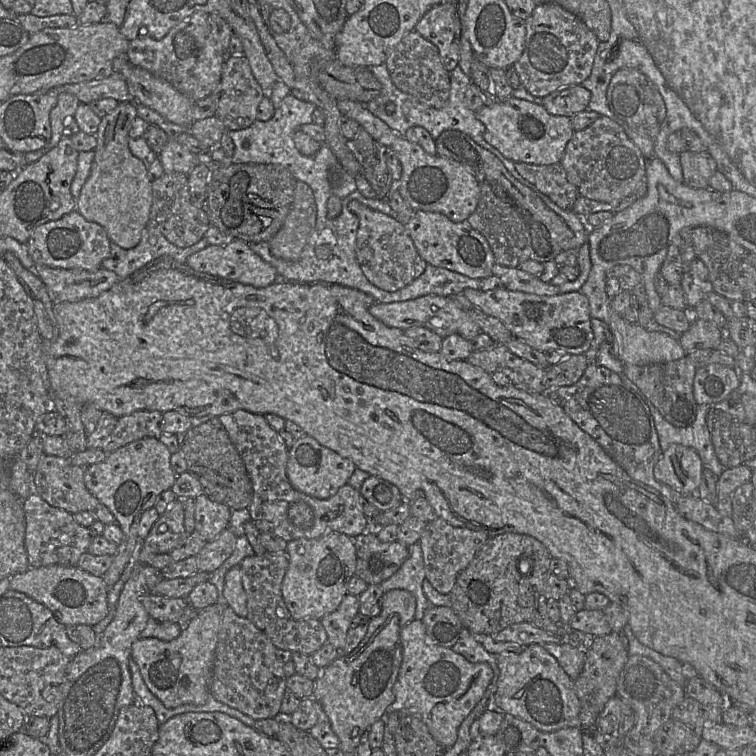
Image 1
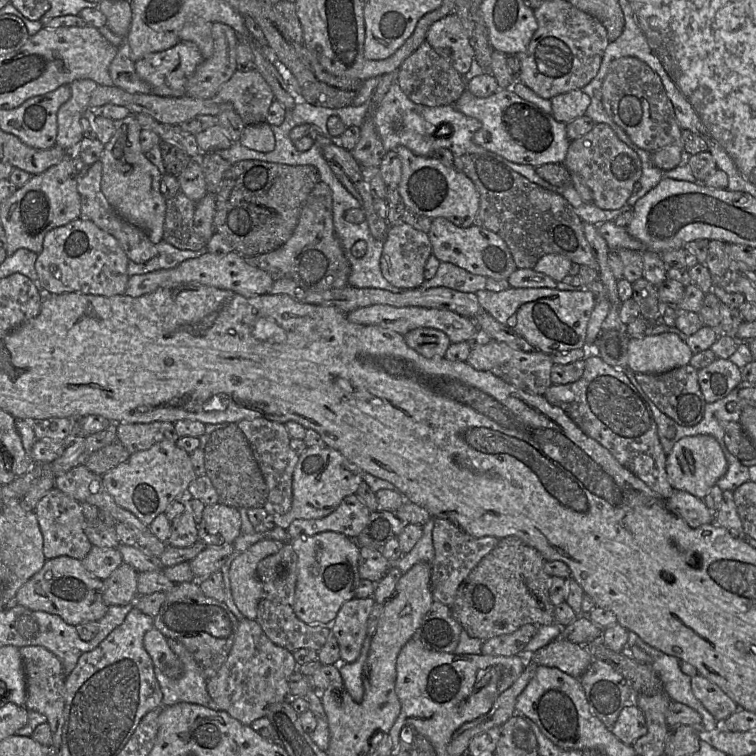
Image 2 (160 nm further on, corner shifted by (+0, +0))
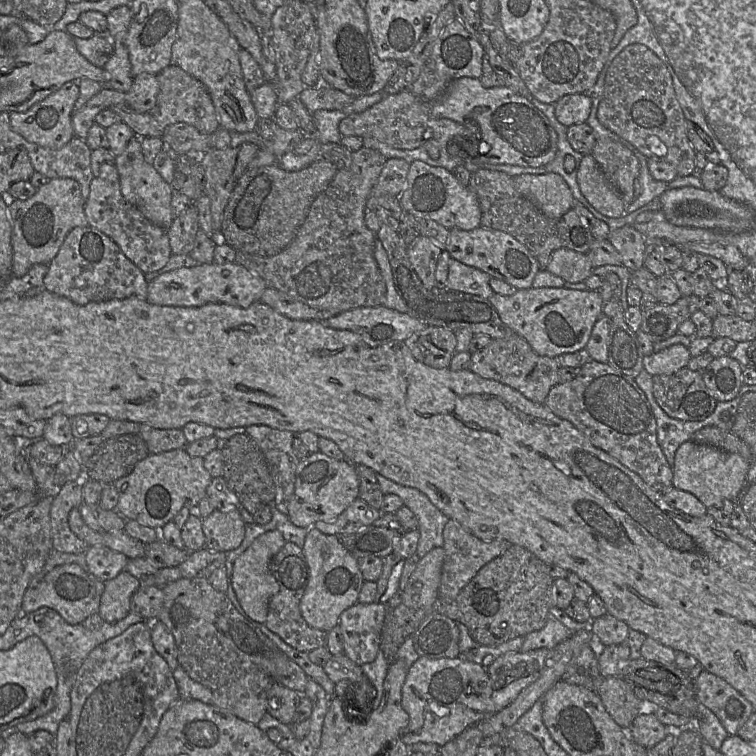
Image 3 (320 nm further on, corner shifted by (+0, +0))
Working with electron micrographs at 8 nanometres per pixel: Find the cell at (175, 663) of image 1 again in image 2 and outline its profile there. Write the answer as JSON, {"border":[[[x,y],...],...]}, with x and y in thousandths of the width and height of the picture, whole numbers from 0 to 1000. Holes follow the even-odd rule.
{"border":[[[206,831],[196,833],[189,844],[192,860],[198,866],[205,886],[225,898],[235,898],[242,890],[237,869],[222,853],[221,844]]]}

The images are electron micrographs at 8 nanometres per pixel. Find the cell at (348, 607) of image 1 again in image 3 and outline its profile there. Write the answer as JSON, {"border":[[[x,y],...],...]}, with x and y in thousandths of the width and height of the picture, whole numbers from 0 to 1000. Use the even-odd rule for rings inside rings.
{"border":[[[472,796],[455,807],[447,828],[454,841],[455,865],[478,881],[496,873],[504,849],[511,800]]]}

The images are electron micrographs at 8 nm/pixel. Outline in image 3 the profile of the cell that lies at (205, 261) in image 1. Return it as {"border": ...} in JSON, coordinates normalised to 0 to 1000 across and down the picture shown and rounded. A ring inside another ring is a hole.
{"border":[[[286,347],[239,353],[218,360],[197,372],[194,397],[202,402],[230,405],[266,405],[274,401],[299,401],[327,407],[344,398],[352,372],[315,347],[288,349]]]}

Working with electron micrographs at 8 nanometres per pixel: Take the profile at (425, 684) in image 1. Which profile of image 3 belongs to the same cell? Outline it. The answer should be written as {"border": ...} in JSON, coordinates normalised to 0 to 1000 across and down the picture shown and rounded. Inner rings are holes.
{"border":[[[724,857],[700,862],[671,862],[652,872],[646,880],[622,876],[611,868],[582,872],[556,868],[540,884],[532,907],[530,929],[533,938],[541,946],[541,955],[529,967],[528,978],[540,987],[550,983],[575,983],[586,987],[618,963],[628,960],[632,955],[675,933],[692,911],[714,896],[726,862]]]}

